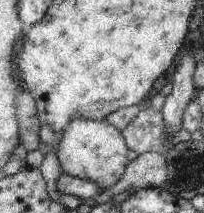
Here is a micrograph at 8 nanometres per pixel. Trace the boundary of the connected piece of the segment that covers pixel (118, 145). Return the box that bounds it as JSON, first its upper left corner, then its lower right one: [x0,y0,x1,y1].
[55,118,130,189]

